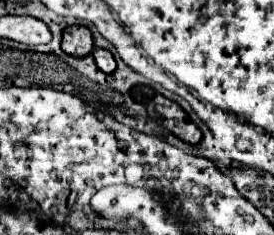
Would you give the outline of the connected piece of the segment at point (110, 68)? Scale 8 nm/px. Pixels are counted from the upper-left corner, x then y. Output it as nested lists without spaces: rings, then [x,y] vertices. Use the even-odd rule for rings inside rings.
[[[95,49],[93,51],[93,57],[95,57],[95,63],[97,67],[103,71],[103,73],[113,73],[115,71],[115,59],[109,51],[105,49]]]

